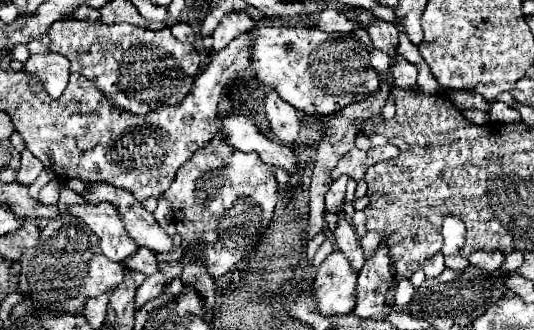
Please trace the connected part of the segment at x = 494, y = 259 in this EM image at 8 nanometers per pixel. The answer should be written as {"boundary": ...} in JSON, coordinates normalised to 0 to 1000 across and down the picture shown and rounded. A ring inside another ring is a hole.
{"boundary":[[[897,758],[897,764],[886,764],[878,776],[878,800],[904,818],[904,824],[927,824],[938,806],[942,776],[946,776],[942,764],[904,764],[904,758]]]}

